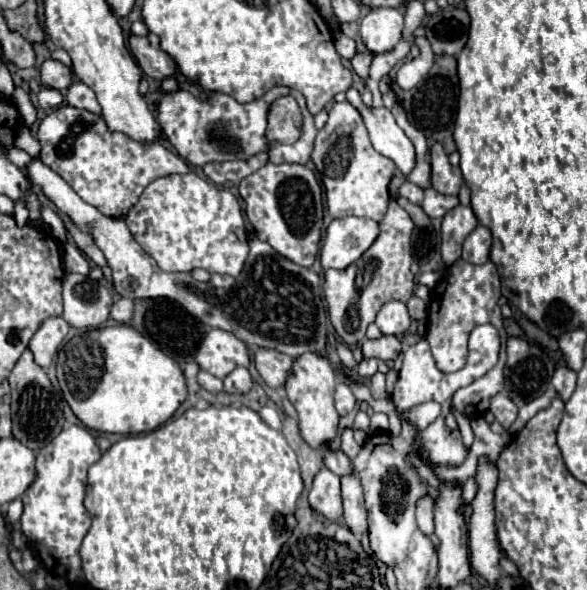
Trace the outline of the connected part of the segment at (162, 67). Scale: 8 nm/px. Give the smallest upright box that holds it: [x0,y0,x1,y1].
[129,34,177,80]

